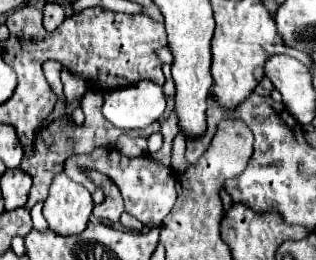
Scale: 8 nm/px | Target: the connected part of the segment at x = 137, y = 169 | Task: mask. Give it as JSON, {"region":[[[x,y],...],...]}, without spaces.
{"region":[[[98,147],[88,155],[72,155],[64,163],[64,173],[72,181],[82,183],[90,191],[94,203],[100,205],[104,201],[104,193],[80,171],[80,167],[88,167],[88,169],[96,169],[100,173],[106,173],[120,187],[122,197],[124,197],[124,205],[126,205],[126,213],[136,217],[148,229],[150,227],[160,227],[166,213],[172,209],[172,205],[176,201],[176,175],[172,173],[172,169],[168,165],[162,165],[160,161],[156,161],[156,159],[152,159],[148,155],[126,157],[116,147]]]}

